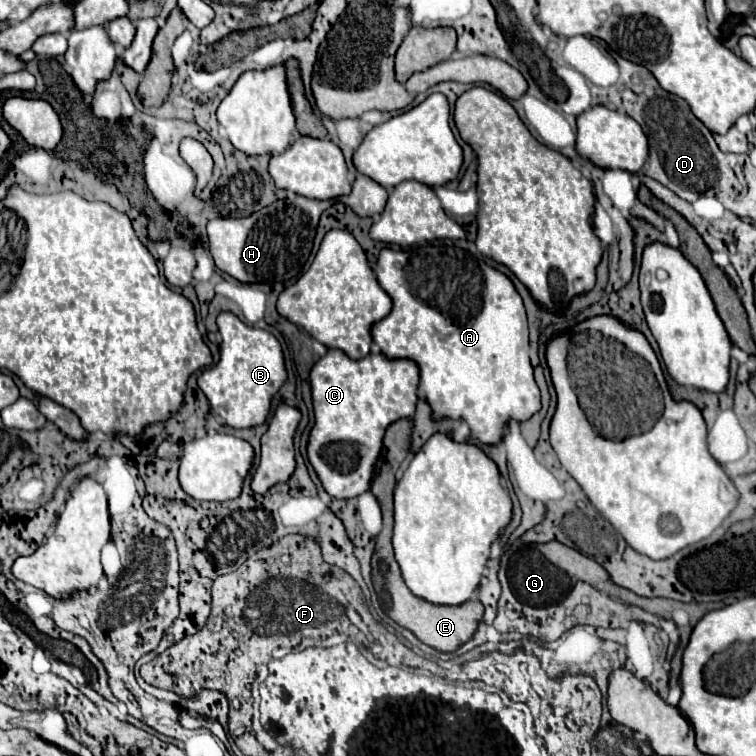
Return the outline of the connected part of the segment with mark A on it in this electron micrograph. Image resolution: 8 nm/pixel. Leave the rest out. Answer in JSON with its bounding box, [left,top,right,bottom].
[373,242,541,444]

